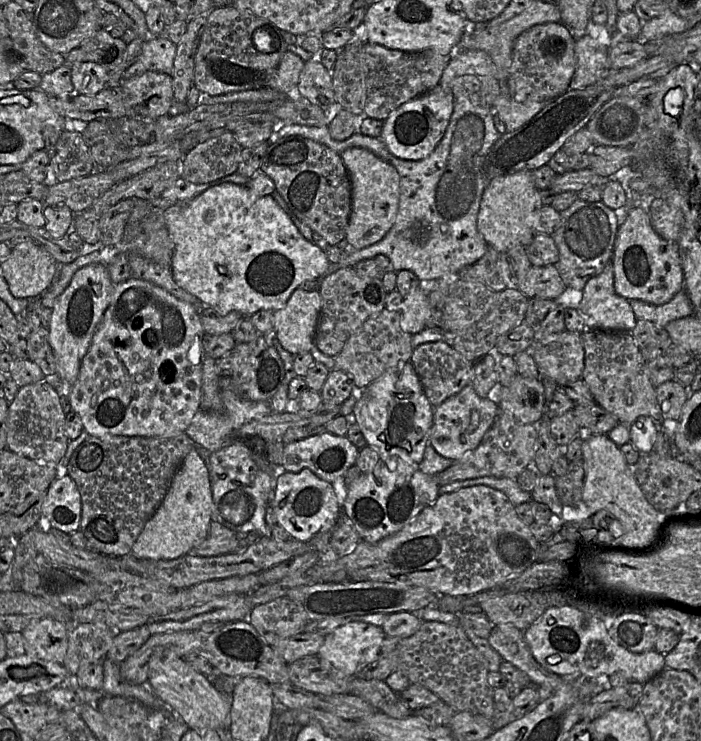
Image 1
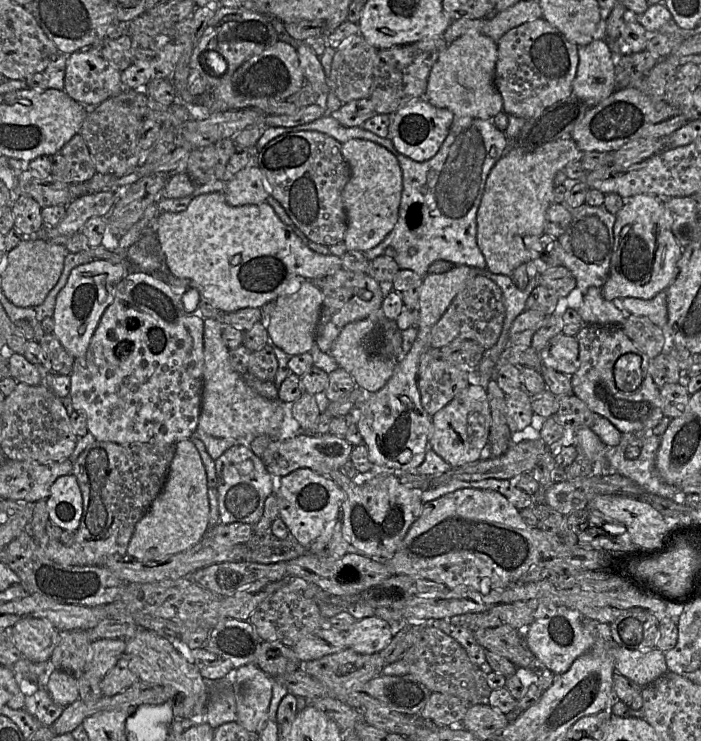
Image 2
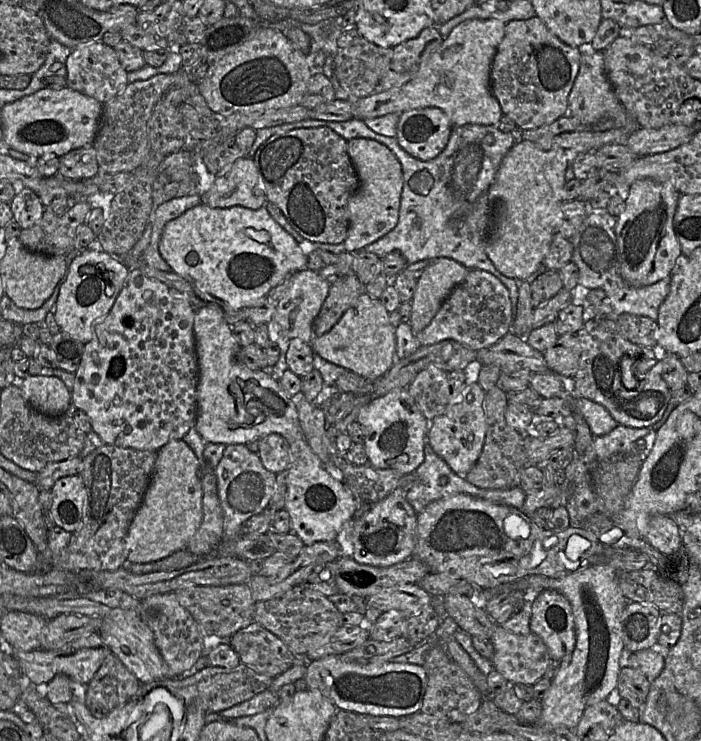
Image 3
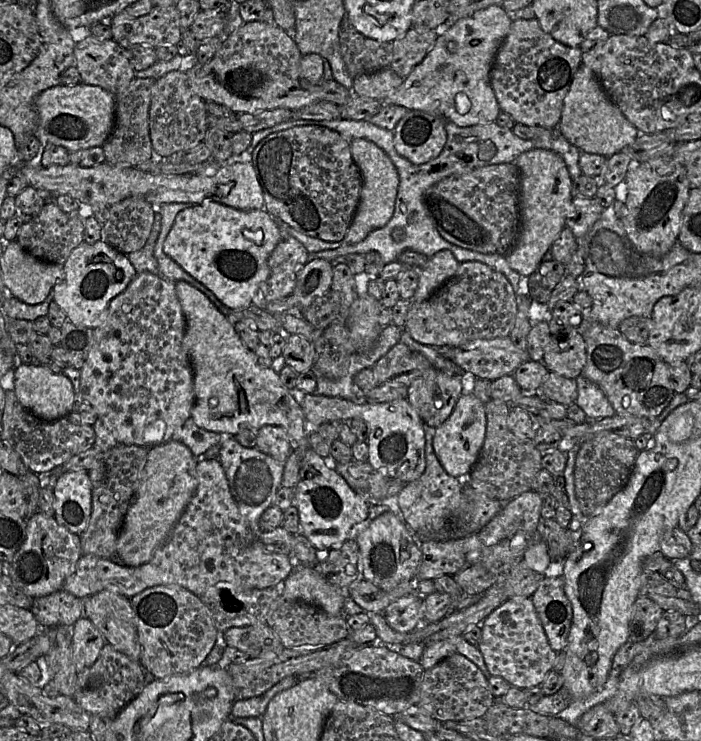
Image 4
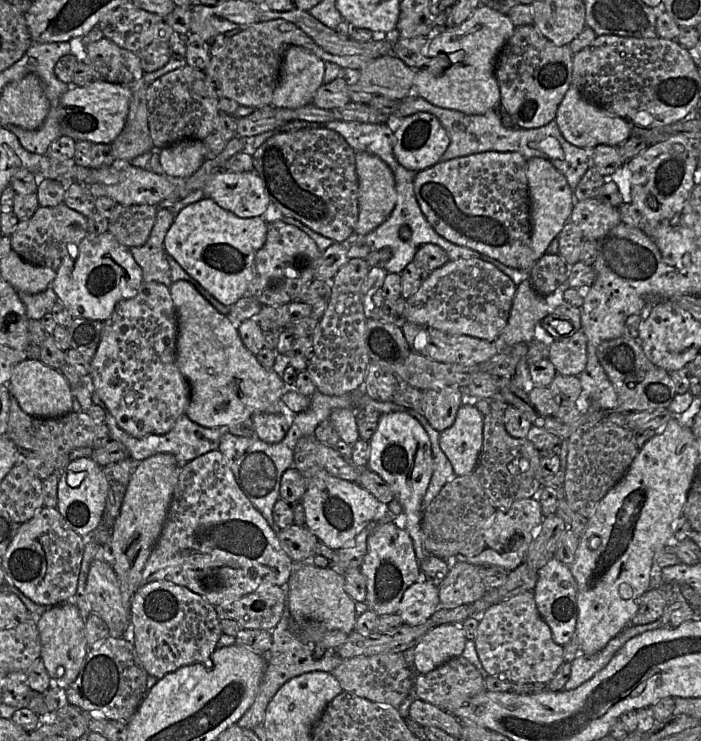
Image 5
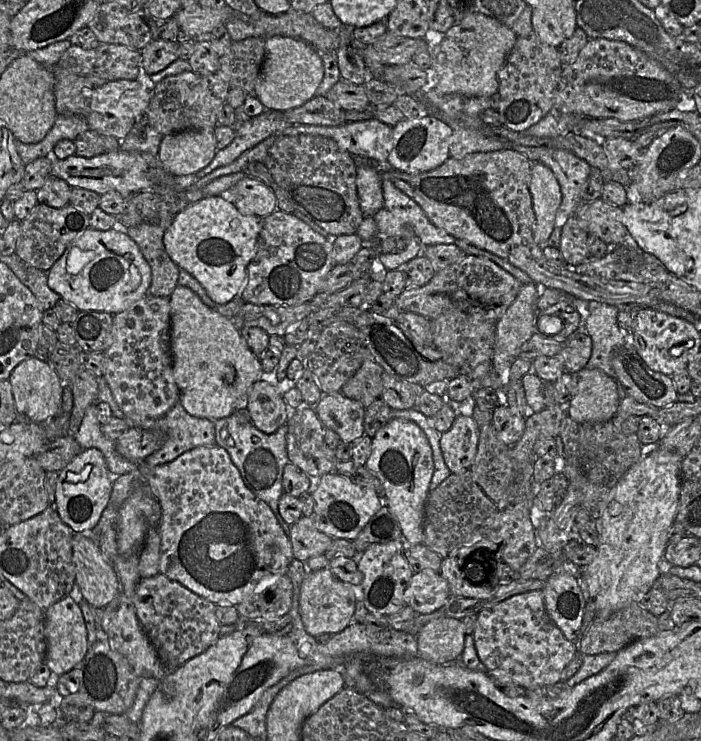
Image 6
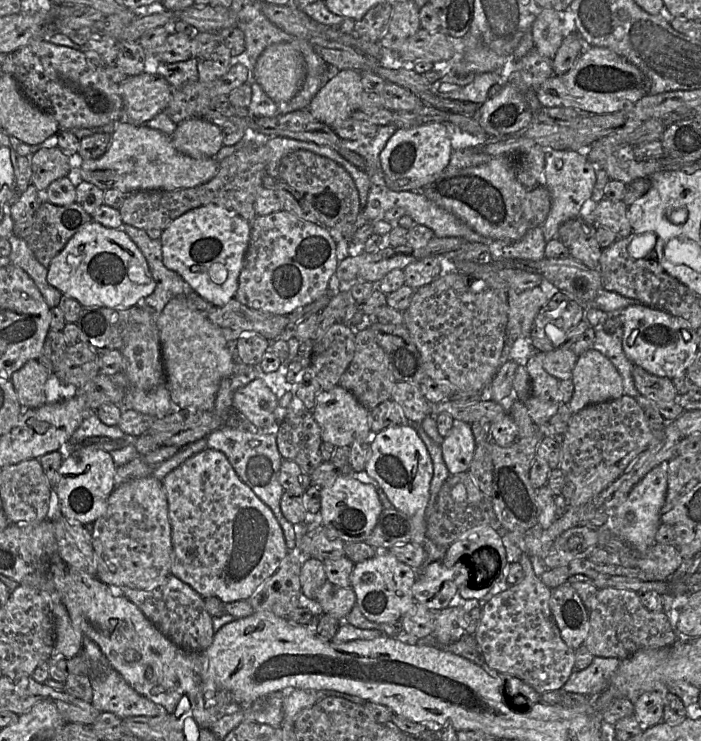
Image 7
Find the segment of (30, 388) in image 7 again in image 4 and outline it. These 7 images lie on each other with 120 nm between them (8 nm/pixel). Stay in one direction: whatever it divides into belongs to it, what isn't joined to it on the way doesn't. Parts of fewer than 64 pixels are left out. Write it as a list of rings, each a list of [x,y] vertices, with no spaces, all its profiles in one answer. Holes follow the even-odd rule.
[[[17,363],[13,370],[13,390],[21,404],[34,416],[43,421],[56,421],[71,413],[74,404],[74,390],[69,378],[62,373],[54,373],[42,364]]]

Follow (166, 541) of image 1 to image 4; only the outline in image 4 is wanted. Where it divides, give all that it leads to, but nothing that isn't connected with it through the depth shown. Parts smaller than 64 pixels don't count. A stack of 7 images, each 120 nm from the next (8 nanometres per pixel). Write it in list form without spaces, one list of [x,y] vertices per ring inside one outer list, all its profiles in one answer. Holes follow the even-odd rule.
[[[170,440],[151,447],[148,451],[132,503],[117,539],[117,559],[132,568],[151,560],[156,550],[167,540],[197,488],[198,459],[186,445]]]

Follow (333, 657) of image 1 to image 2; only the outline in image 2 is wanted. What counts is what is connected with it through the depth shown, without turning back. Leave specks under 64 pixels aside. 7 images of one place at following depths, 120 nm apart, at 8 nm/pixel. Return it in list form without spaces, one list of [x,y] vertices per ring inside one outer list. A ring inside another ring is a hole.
[[[376,616],[356,620],[345,632],[347,648],[361,654],[375,654],[391,642],[395,629]]]

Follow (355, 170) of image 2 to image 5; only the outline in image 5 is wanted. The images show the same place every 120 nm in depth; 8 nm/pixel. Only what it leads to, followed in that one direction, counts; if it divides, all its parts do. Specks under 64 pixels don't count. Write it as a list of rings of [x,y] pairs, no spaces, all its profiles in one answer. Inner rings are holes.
[[[355,153],[358,178],[358,220],[354,232],[366,235],[387,220],[395,207],[397,193],[394,176],[378,156]]]

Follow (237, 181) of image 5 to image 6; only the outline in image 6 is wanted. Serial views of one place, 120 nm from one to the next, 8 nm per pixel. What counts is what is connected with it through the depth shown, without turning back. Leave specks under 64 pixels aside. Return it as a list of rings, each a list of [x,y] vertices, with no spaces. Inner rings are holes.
[[[245,176],[221,195],[224,199],[232,202],[243,215],[255,215],[263,218],[278,209],[277,199],[273,191],[261,180],[251,176]]]

